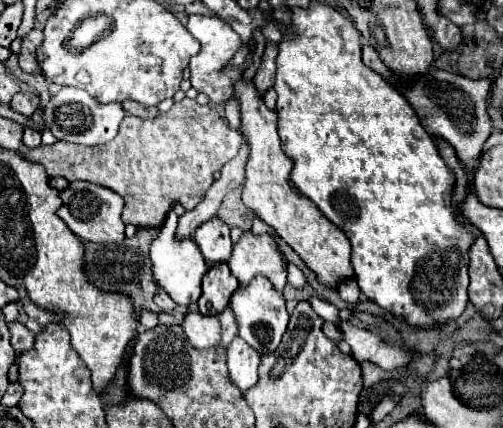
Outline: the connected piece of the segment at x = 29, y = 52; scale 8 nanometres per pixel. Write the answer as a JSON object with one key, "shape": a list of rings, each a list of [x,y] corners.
{"shape":[[[35,28],[23,38],[19,52],[19,66],[27,74],[41,74],[41,68],[37,66],[37,46],[41,46],[41,40],[43,40],[43,32]]]}

